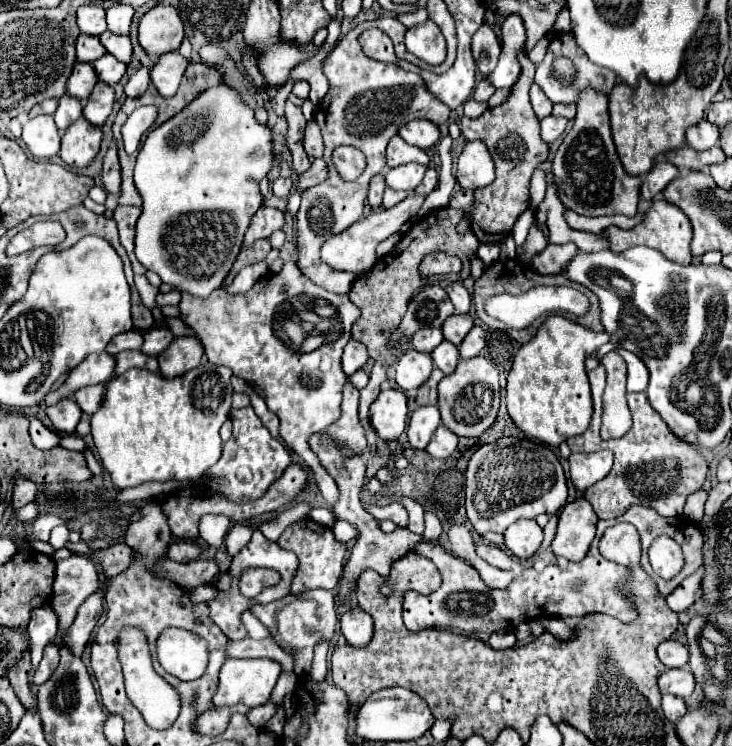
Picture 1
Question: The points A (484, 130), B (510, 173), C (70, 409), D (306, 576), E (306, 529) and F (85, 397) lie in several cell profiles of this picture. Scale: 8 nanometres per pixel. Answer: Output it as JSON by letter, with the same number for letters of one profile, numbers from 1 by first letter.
{"A":1,"B":1,"C":2,"D":3,"E":3,"F":4}

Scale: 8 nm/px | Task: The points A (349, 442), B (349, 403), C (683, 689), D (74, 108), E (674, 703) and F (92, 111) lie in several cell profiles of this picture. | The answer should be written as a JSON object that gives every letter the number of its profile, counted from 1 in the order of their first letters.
{"A":1,"B":1,"C":2,"D":3,"E":4,"F":5}

